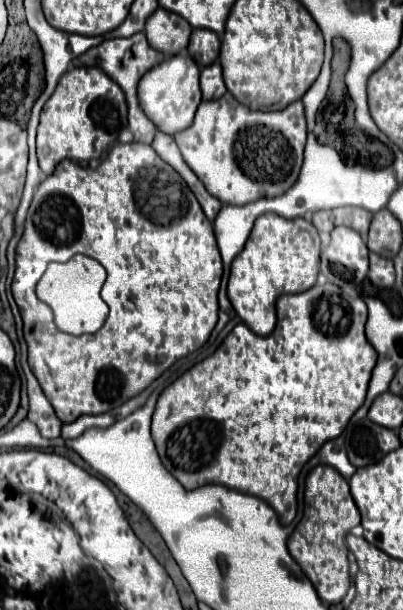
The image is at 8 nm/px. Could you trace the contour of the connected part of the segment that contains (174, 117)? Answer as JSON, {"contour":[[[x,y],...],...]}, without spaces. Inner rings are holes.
{"contour":[[[171,56],[143,74],[137,86],[137,96],[143,112],[157,126],[157,130],[167,136],[175,136],[177,132],[183,132],[189,128],[189,124],[193,124],[195,110],[201,102],[199,68],[189,56]]]}

